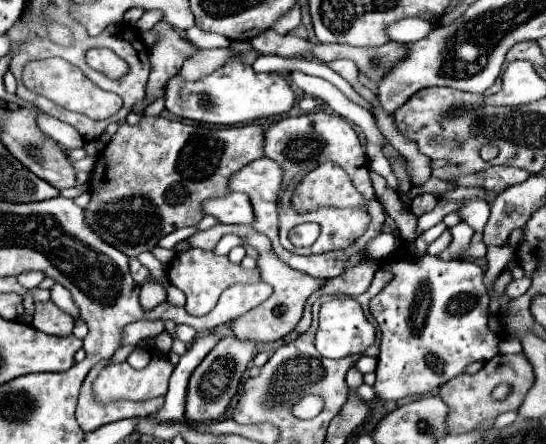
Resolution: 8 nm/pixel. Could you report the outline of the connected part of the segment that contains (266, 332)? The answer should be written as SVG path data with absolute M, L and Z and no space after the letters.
M215 225L215 227L211 227L211 229L197 231L188 238L187 241L193 248L212 251L215 245L217 245L217 241L219 241L223 235L227 235L227 233L235 233L235 235L243 237L247 245L251 245L253 249L259 251L257 267L259 267L259 271L261 272L261 279L273 287L273 295L271 295L269 299L265 299L259 307L247 311L247 313L241 315L239 319L231 321L227 327L229 327L239 339L251 339L251 341L255 341L255 343L277 341L277 339L289 335L291 331L295 331L295 325L297 325L299 319L301 319L303 305L305 305L307 297L323 285L323 279L315 279L315 277L309 277L309 275L305 275L305 273L293 271L291 267L287 267L285 263L281 263L281 261L277 259L277 255L273 253L273 249L271 249L271 241L269 241L265 235L261 235L261 233L257 233L255 229L251 229L251 225Z

